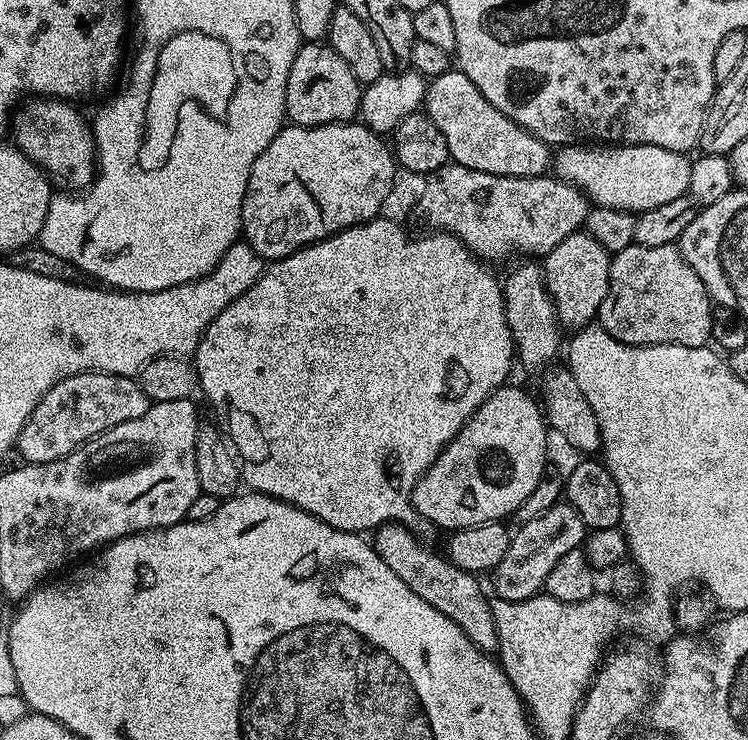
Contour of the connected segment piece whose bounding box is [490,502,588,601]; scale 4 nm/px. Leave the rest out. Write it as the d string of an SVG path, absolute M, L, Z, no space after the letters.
M561 502L554 505L546 514L531 519L530 522L517 527L511 537L504 558L490 574L493 595L504 601L526 601L539 595L544 587L550 571L563 555L570 550L580 548L588 533L587 524L582 522L581 515L574 510L572 504Z

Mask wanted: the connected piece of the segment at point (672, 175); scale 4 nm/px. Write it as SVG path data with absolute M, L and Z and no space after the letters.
M577 142L563 145L554 156L555 175L579 188L593 205L633 214L654 210L685 195L691 169L692 160L685 153L649 144Z

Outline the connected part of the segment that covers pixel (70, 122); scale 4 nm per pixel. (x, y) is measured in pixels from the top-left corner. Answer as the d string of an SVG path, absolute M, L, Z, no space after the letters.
M47 96L25 99L10 117L10 136L15 147L25 152L49 180L59 187L61 184L64 188L84 190L95 180L98 171L96 140L92 137L91 123L84 121L76 107L75 103Z

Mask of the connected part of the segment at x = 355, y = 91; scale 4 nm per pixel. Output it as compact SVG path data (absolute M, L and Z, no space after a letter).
M304 42L294 58L294 66L290 66L290 78L286 78L284 111L287 119L301 128L313 128L323 124L347 124L357 119L361 91L362 85L356 81L354 74L350 74L350 66L346 66L342 58L338 58L338 54L327 42Z

